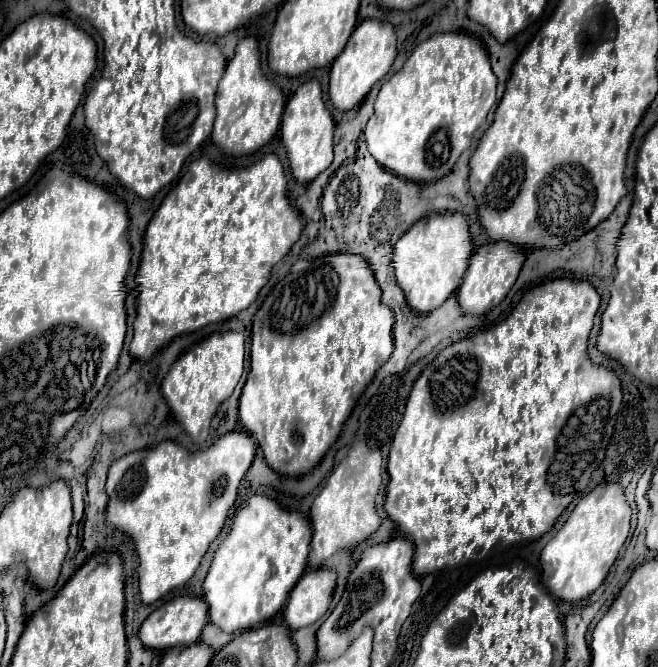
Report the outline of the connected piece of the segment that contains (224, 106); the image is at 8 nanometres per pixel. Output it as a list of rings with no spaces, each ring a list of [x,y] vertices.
[[[247,36],[237,44],[235,56],[227,64],[227,70],[219,82],[215,106],[217,106],[217,118],[211,140],[225,154],[231,156],[253,154],[275,136],[281,122],[281,112],[285,108],[285,96],[281,88],[263,74],[257,40],[253,36]]]

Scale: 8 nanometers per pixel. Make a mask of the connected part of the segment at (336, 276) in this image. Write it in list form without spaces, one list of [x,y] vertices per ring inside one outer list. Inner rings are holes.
[[[327,254],[327,256],[319,256],[313,260],[297,260],[289,274],[277,282],[273,286],[273,290],[269,292],[269,296],[265,298],[265,302],[261,304],[261,308],[257,310],[255,318],[253,318],[253,330],[251,330],[251,370],[247,374],[247,382],[243,386],[243,394],[239,398],[239,422],[247,428],[247,432],[257,438],[259,448],[263,450],[265,462],[283,476],[301,476],[311,472],[321,458],[325,456],[325,452],[329,450],[329,446],[337,440],[343,422],[349,418],[357,398],[365,392],[367,384],[373,380],[375,372],[381,368],[381,364],[387,362],[387,358],[393,352],[393,312],[381,304],[381,288],[373,276],[373,270],[369,268],[369,264],[355,254]]]

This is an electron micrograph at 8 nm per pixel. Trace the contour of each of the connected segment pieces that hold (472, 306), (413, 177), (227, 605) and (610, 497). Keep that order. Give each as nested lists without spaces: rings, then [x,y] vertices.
[[[491,242],[491,244],[481,246],[471,256],[471,262],[469,262],[467,274],[463,278],[463,284],[457,290],[459,306],[463,308],[463,312],[479,316],[479,314],[485,314],[491,308],[499,306],[505,300],[505,296],[511,290],[511,286],[515,284],[523,262],[525,262],[525,252],[519,246],[515,246],[515,244]]]
[[[443,32],[423,40],[405,66],[391,76],[379,90],[375,114],[365,128],[369,154],[389,172],[411,182],[435,182],[451,172],[463,150],[471,146],[475,130],[485,122],[489,108],[495,102],[497,78],[491,72],[489,54],[481,40],[465,32]]]
[[[261,494],[251,496],[247,500],[247,506],[235,514],[231,530],[223,540],[223,544],[219,546],[219,550],[215,552],[211,568],[203,582],[203,592],[205,592],[205,602],[209,604],[211,622],[219,626],[223,632],[233,634],[233,632],[255,628],[267,622],[269,618],[273,618],[279,610],[283,610],[289,592],[293,590],[293,586],[297,584],[297,580],[301,578],[307,566],[311,536],[313,536],[313,528],[301,512],[285,510],[277,506],[275,500]]]
[[[617,482],[597,484],[587,496],[583,496],[573,508],[571,516],[557,532],[557,536],[541,552],[543,584],[547,590],[567,602],[577,602],[593,594],[605,580],[609,568],[619,556],[621,546],[627,540],[631,524],[631,506],[625,500],[625,492]]]

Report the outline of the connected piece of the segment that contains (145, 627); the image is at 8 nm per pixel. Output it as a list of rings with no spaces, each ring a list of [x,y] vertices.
[[[179,596],[169,602],[165,602],[161,608],[157,608],[149,618],[141,624],[139,640],[147,648],[165,650],[173,646],[189,646],[195,644],[201,636],[201,628],[207,622],[207,604],[197,596]]]

